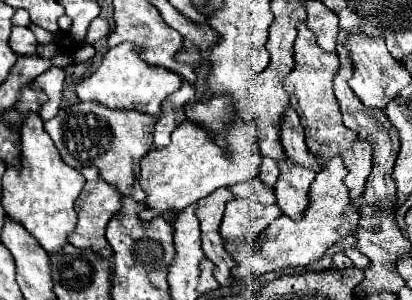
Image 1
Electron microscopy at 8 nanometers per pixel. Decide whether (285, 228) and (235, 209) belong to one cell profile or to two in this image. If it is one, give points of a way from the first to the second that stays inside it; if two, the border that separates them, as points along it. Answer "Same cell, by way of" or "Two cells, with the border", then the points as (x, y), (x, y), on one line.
Two cells, with the border (225, 241), (234, 241), (243, 245), (256, 243), (260, 234), (283, 213)

